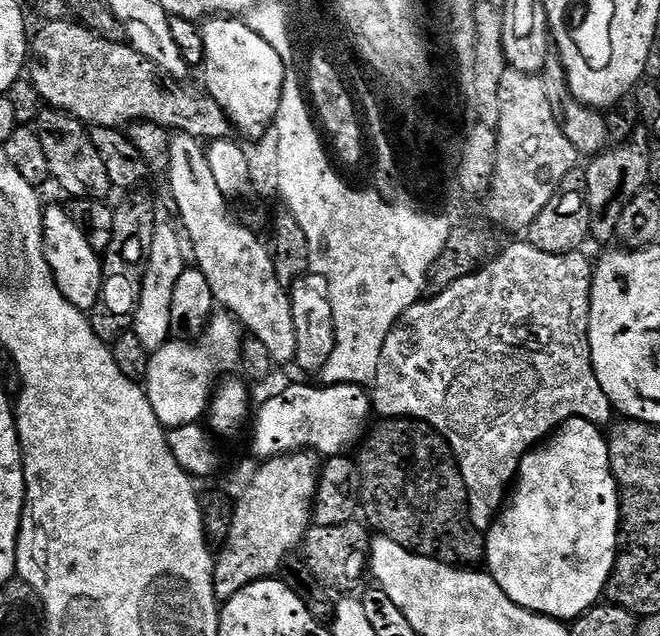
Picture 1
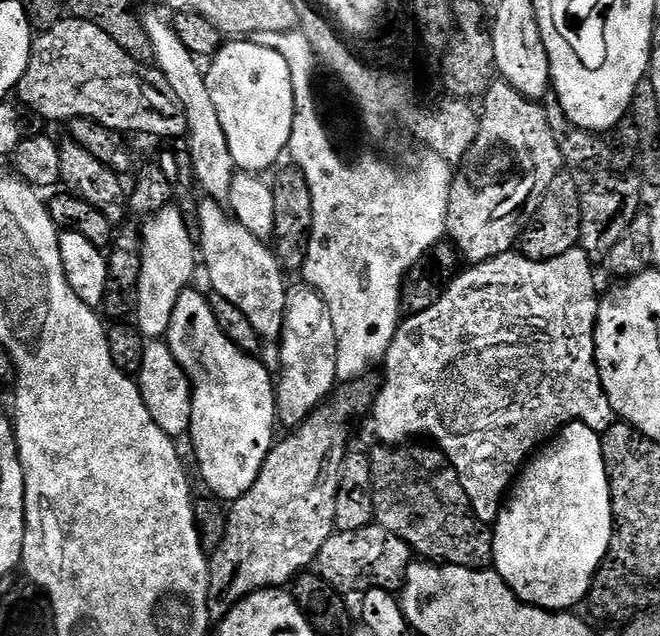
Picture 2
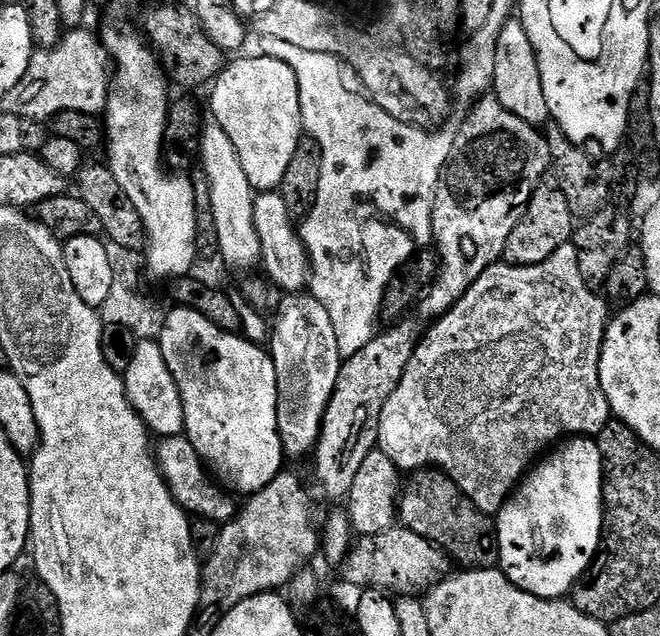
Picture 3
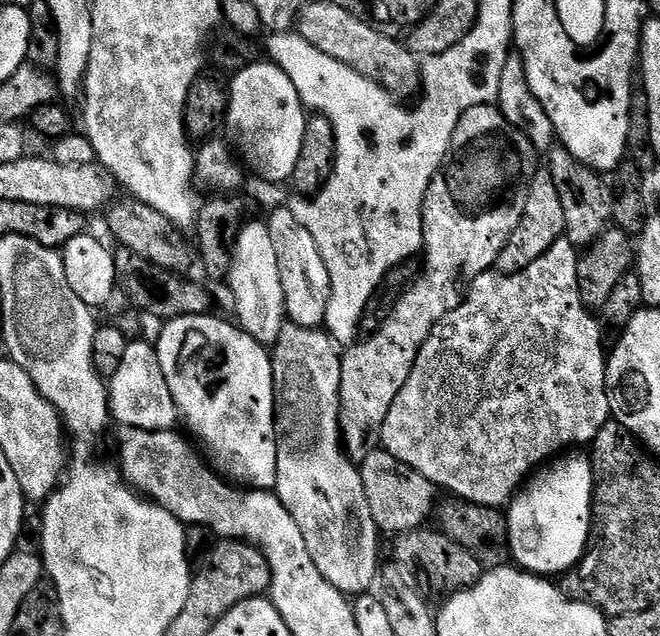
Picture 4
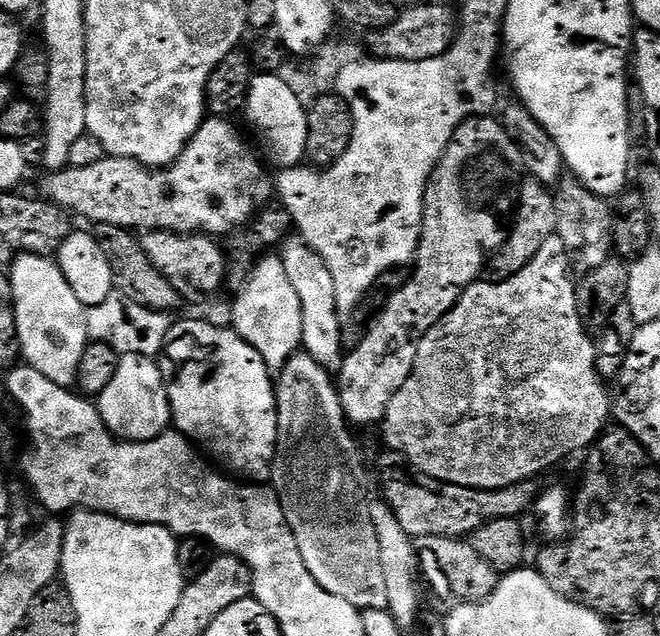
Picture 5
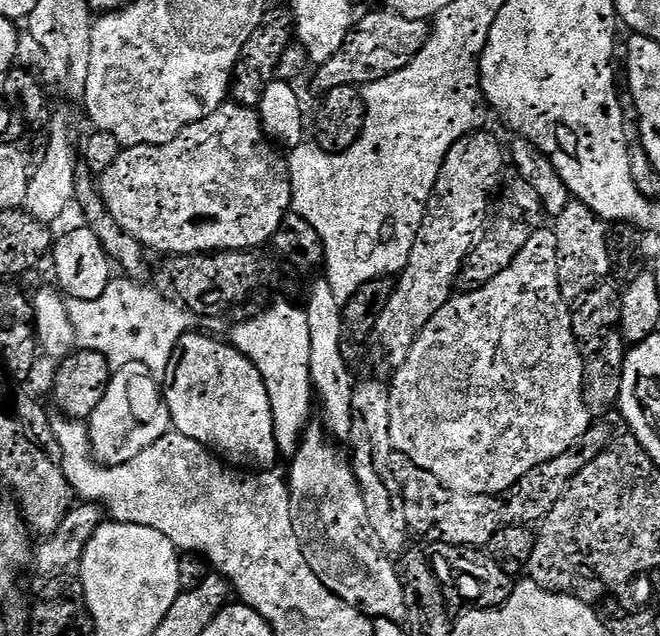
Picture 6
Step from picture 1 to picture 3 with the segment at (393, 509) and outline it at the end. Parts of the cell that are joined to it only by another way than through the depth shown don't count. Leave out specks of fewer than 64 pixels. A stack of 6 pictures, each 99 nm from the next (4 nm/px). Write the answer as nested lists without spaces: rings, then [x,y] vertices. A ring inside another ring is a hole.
[[[421,468],[403,481],[398,520],[403,527],[414,530],[414,534],[438,545],[445,557],[453,556],[461,569],[496,568],[499,565],[495,519],[478,510],[468,495],[439,468]]]

